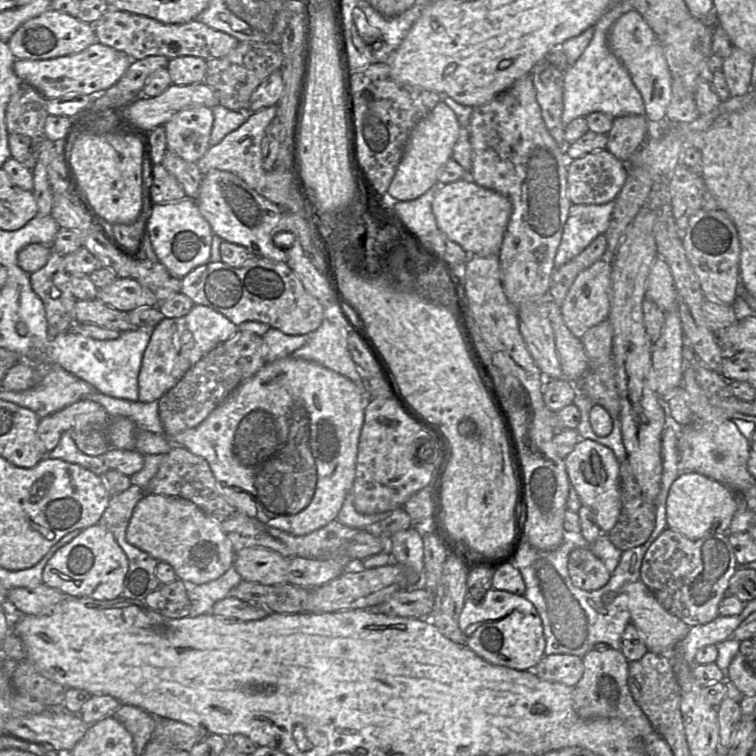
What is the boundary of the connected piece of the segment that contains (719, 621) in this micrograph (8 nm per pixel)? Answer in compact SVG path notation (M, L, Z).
M739 615L717 616L709 623L690 627L687 635L676 646L677 656L688 663L694 663L700 648L728 640L743 620Z

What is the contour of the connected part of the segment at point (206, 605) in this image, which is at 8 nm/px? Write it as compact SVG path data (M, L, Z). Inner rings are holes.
M232 565L222 576L210 582L188 584L188 599L191 603L191 617L212 614L214 604L229 596L230 591L242 581L242 577Z

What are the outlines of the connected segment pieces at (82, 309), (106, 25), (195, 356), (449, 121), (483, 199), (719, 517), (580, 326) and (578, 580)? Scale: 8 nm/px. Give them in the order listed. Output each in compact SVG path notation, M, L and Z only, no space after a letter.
M98 299L77 300L74 321L77 324L94 324L120 332L137 328L130 322L128 312L114 309Z
M111 8L94 23L94 31L98 42L124 52L132 60L149 56L165 56L169 59L180 56L215 59L227 55L239 44L235 37L213 29L197 19L182 24L165 24L147 16Z
M194 305L188 314L179 318L163 318L153 329L144 351L138 375L138 401L159 400L195 363L237 331L238 326L228 318L203 305Z
M439 102L410 132L403 157L387 193L399 201L412 201L437 184L438 172L452 158L460 130L461 125L454 111L445 103Z
M461 179L441 185L436 194L432 211L438 229L450 240L459 244L471 255L498 254L511 216L512 203L508 197L475 183L473 179Z
M681 472L671 484L666 499L667 528L690 540L709 533L727 533L739 507L737 494L729 487L695 472Z
M602 257L579 273L564 299L560 308L563 320L577 338L581 339L591 327L608 318L611 300L611 266L612 258Z
M587 547L572 550L567 567L573 585L583 590L597 590L610 580L611 573Z

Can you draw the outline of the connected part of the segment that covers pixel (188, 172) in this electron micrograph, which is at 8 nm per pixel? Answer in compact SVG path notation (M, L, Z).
M166 149L161 164L176 178L183 188L186 197L196 201L203 177L197 163L186 161L177 154Z

